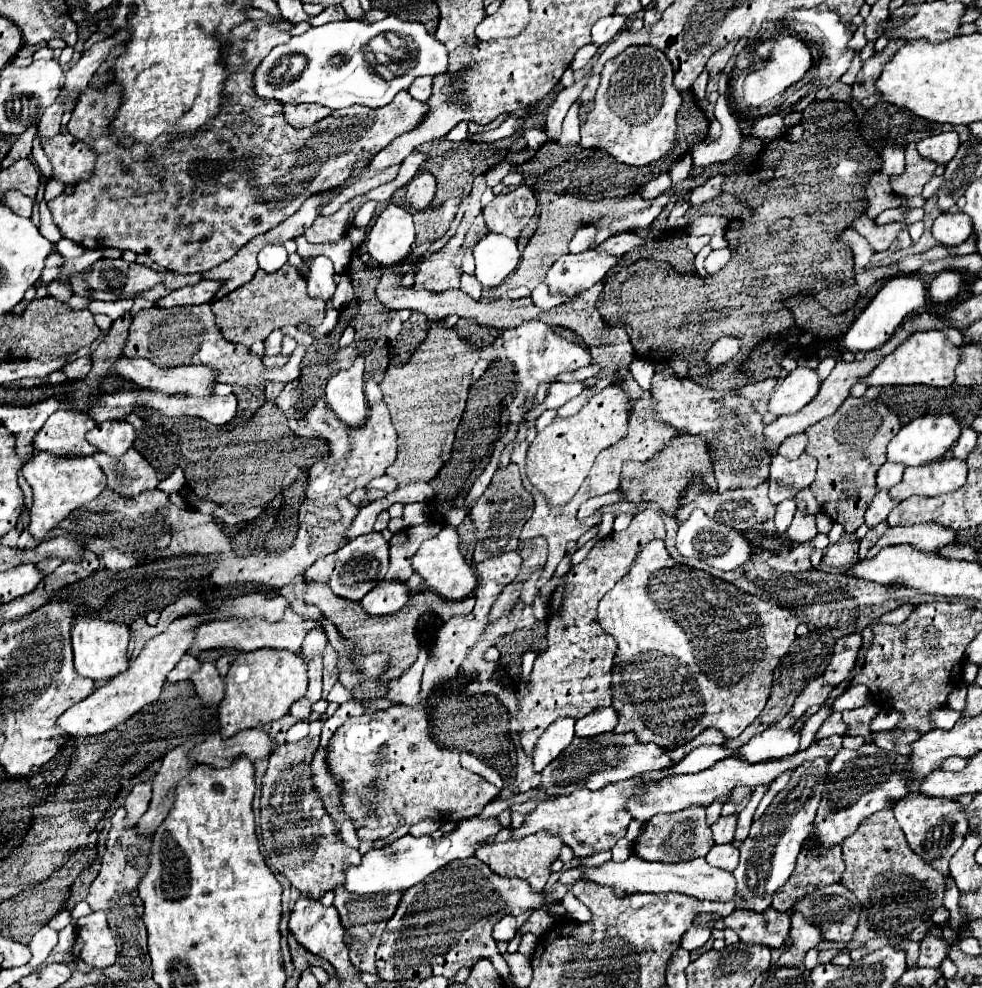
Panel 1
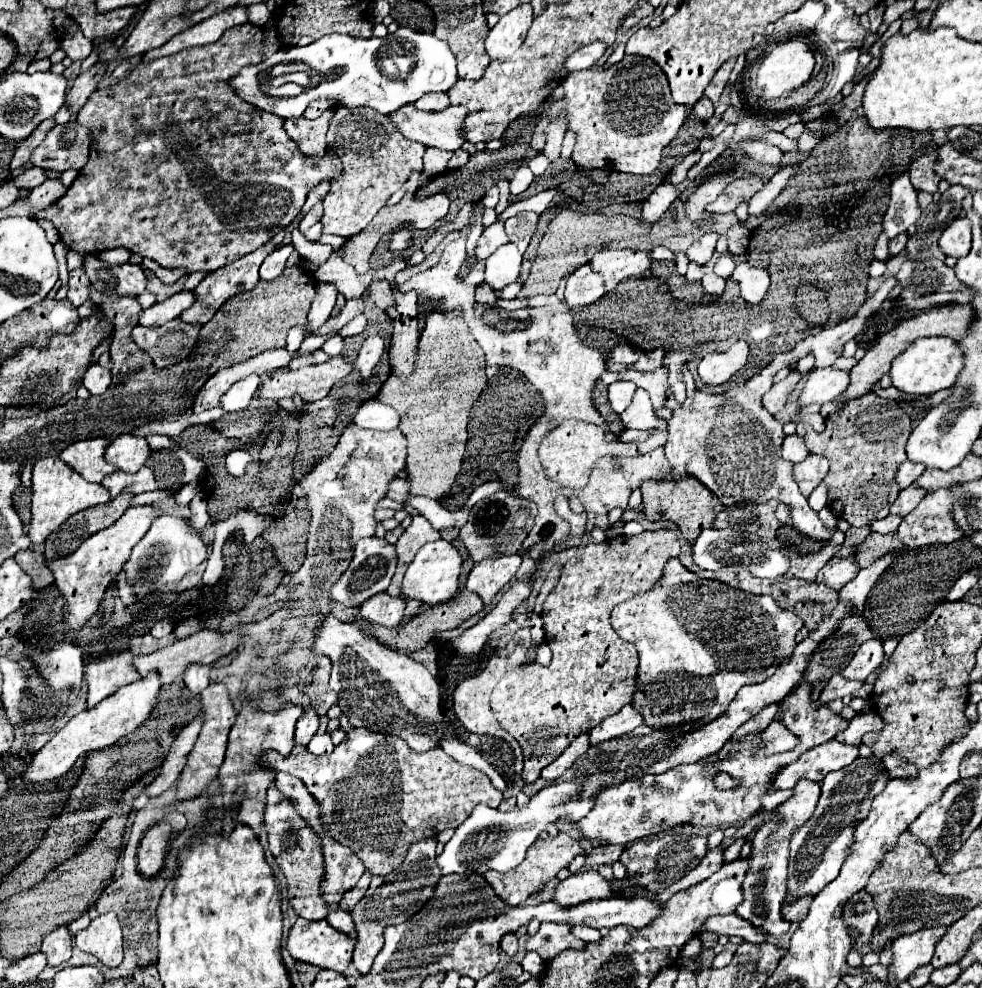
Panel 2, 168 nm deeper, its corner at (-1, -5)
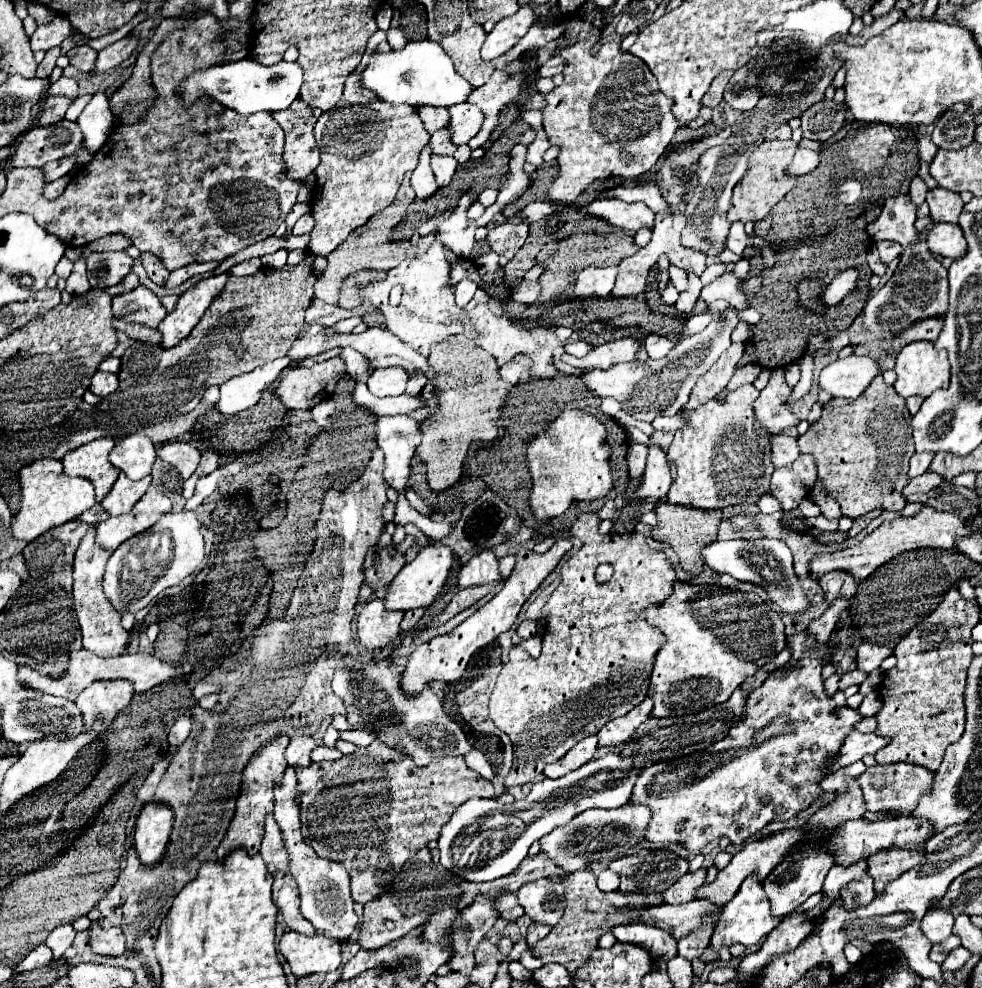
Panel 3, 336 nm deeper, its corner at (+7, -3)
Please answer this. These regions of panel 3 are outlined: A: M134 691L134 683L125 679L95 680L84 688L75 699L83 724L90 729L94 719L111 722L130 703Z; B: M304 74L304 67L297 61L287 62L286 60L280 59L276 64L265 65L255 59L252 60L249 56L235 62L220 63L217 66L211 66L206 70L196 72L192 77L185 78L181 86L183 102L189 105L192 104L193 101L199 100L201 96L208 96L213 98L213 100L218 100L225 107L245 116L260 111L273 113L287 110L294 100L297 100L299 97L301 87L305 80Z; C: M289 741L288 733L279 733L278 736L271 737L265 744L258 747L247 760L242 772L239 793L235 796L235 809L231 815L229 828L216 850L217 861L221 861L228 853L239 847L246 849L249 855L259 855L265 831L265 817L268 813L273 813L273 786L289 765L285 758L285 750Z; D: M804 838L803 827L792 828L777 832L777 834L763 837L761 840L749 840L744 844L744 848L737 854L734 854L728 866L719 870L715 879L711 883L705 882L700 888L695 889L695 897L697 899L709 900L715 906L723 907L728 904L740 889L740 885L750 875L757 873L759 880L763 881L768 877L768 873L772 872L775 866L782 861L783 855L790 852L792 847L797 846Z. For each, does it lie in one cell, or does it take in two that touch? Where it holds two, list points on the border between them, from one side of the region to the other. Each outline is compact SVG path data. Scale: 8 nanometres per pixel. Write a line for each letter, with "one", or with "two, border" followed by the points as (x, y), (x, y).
A: one
B: one
C: one
D: one

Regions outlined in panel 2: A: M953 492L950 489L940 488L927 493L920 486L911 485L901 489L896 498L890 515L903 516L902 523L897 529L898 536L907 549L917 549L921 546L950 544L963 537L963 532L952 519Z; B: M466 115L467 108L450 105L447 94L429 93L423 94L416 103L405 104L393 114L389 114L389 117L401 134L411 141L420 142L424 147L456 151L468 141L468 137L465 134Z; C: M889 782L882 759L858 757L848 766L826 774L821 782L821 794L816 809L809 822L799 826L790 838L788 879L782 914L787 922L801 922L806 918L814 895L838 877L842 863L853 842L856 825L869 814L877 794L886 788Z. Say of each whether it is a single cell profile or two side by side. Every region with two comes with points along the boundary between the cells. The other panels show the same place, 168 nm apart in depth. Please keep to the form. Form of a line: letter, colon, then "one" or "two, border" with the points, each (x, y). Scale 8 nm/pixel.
A: two, border (927, 493), (915, 506), (903, 517)
B: two, border (414, 103), (413, 105), (417, 109), (428, 112), (446, 109), (450, 105)
C: two, border (813, 896), (803, 896), (785, 904)

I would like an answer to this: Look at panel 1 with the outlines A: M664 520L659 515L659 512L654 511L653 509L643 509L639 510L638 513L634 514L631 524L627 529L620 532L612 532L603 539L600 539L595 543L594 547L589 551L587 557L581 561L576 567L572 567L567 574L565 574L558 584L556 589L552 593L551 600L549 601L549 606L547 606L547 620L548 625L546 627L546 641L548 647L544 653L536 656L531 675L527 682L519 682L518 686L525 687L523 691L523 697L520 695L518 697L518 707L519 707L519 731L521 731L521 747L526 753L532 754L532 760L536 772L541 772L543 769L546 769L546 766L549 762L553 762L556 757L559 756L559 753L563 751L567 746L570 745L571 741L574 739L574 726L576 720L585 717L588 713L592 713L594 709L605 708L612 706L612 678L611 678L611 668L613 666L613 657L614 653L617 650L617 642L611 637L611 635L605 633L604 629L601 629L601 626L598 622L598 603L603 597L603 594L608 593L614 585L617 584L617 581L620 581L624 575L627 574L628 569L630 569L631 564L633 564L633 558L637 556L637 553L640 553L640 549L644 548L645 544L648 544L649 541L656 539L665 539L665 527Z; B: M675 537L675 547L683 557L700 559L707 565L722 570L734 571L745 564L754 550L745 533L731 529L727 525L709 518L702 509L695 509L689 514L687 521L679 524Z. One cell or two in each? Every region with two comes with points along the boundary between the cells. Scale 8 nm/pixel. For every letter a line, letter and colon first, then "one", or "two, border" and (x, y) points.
A: two, border (575, 720), (570, 716), (557, 717), (536, 740), (535, 746), (531, 751), (532, 753)
B: one

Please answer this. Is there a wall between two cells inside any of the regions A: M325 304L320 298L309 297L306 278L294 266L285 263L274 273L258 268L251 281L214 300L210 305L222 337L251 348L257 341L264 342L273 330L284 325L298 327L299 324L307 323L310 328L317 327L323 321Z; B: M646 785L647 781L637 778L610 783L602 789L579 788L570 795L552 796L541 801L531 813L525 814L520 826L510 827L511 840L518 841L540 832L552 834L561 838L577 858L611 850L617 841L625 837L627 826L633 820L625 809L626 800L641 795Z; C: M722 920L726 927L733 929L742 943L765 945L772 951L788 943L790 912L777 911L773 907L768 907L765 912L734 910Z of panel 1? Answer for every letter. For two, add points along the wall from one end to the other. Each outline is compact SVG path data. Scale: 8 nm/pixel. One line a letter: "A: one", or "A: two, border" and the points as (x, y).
A: one
B: one
C: one

